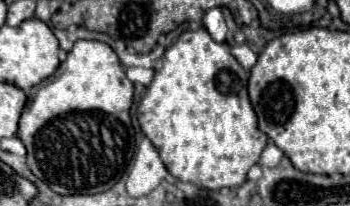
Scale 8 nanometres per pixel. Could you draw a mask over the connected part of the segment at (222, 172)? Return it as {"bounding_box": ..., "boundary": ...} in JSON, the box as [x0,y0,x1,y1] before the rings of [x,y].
{"bounding_box":[139,27,269,189],"boundary":[[[205,27],[185,31],[165,51],[163,63],[155,71],[153,81],[141,99],[139,123],[175,179],[199,185],[203,189],[237,187],[247,181],[249,167],[259,161],[261,151],[269,141],[269,137],[257,127],[257,115],[247,95],[247,79],[249,71],[245,71],[231,55],[229,45],[213,41]]]}

